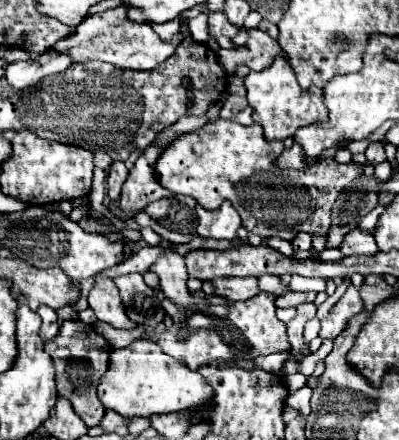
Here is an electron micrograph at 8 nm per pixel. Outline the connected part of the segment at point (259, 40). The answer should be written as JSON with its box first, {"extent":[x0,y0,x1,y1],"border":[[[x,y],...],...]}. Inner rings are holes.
{"extent":[218,28,286,74],"border":[[[254,28],[254,30],[248,30],[248,40],[244,46],[232,48],[232,50],[218,50],[218,60],[228,74],[234,74],[236,66],[240,64],[248,66],[250,70],[264,70],[272,64],[274,56],[278,54],[286,58],[286,54],[280,50],[276,40],[272,40],[262,30]]]}

